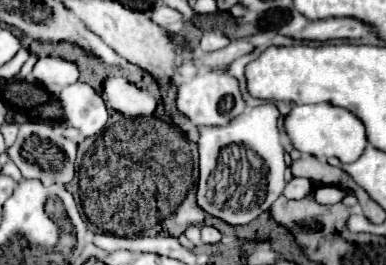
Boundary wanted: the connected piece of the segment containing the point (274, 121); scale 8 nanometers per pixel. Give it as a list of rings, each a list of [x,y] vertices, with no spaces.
[[[266,102],[256,108],[246,108],[228,126],[200,128],[198,206],[204,212],[222,218],[228,224],[246,224],[278,200],[286,186],[284,148],[278,124],[280,110],[272,102]]]

